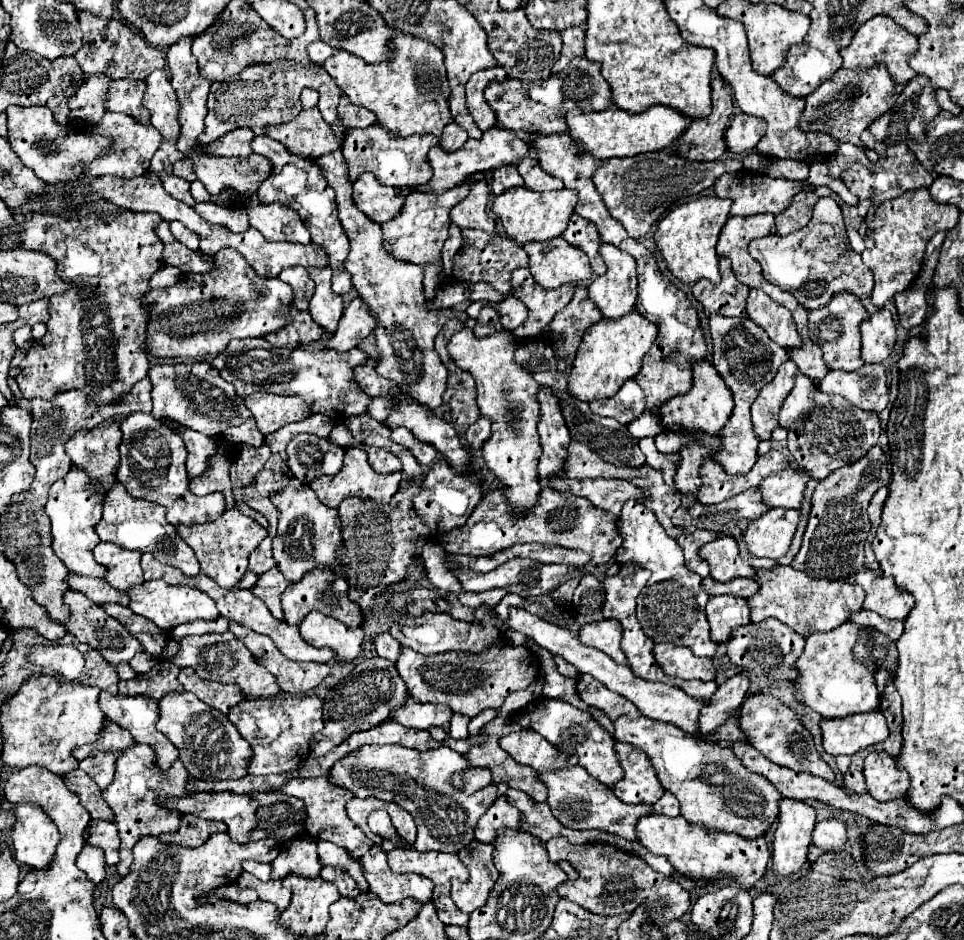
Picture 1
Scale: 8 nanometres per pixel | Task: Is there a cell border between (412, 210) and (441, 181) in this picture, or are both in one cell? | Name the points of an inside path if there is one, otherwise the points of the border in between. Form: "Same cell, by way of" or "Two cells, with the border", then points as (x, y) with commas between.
Two cells, with the border (403, 199), (406, 199), (411, 194), (411, 191), (442, 195), (444, 192), (458, 187), (465, 181)

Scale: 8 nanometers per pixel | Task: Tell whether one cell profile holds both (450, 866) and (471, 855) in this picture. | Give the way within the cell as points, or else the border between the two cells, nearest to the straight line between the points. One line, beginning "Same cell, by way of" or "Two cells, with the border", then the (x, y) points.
Two cells, with the border (458, 853), (460, 860), (468, 867), (470, 879), (469, 882), (458, 879), (451, 881), (450, 896), (459, 911), (470, 915)

